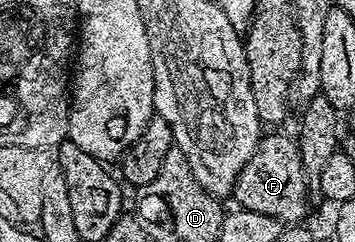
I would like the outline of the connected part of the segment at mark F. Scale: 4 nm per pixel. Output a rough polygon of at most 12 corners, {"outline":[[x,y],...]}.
{"outline":[[264,135],[235,183],[244,212],[309,211],[299,141]]}

